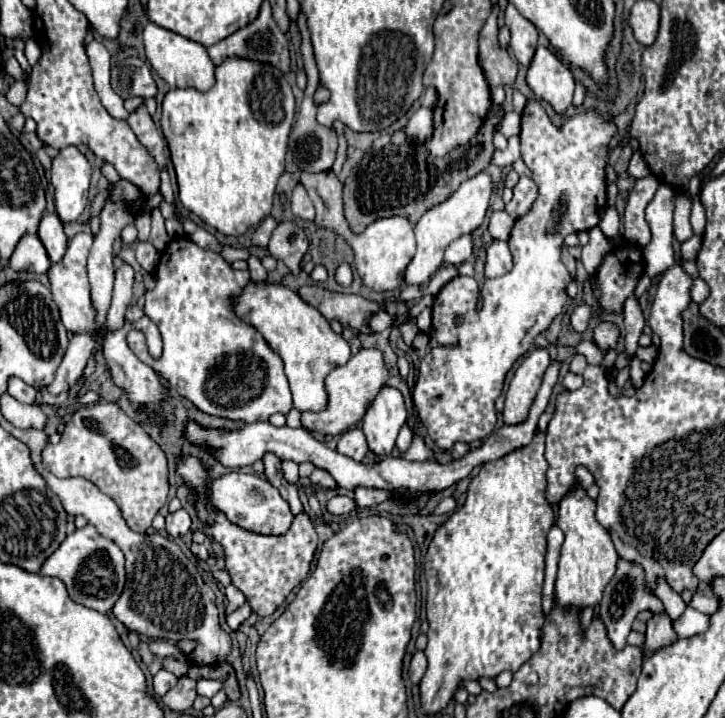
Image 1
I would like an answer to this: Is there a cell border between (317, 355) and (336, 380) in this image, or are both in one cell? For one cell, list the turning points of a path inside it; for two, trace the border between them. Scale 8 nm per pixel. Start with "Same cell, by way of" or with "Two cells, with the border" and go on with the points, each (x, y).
Two cells, with the border (301, 412), (317, 412), (325, 409), (328, 401), (324, 384), (325, 377), (333, 369), (346, 365), (346, 362), (352, 356)

